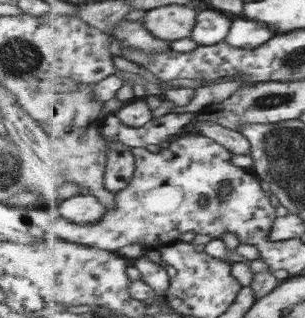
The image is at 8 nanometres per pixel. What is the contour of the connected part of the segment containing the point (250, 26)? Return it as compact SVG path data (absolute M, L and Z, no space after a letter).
M238 19L232 23L232 31L228 33L224 42L232 47L254 49L254 47L260 47L263 43L270 41L277 34L275 31L270 31L268 27L262 27L256 21Z

